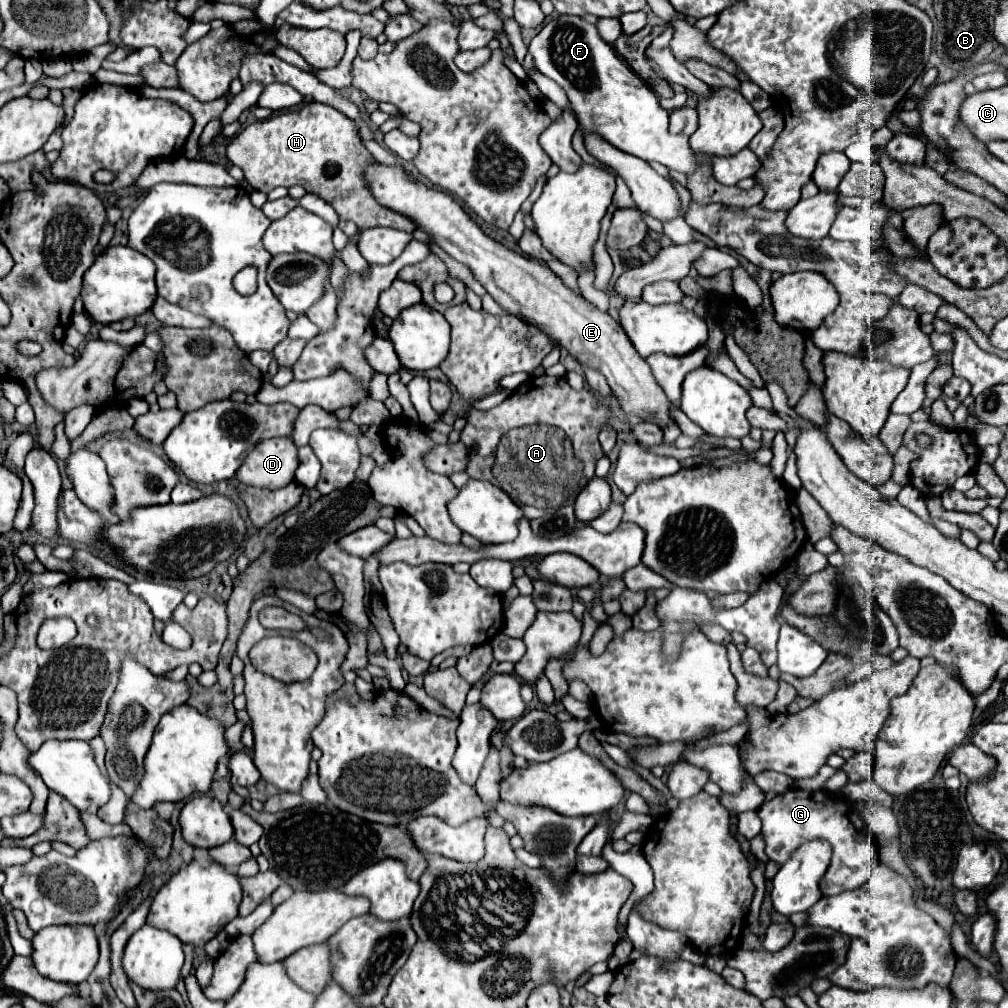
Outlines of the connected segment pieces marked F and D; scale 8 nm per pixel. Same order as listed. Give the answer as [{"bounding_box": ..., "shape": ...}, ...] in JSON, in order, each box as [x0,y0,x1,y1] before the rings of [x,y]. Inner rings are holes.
[{"bounding_box":[528,14,698,174],"shape":[[[560,14],[548,20],[532,38],[528,52],[534,56],[536,68],[566,92],[582,136],[598,134],[626,154],[656,160],[684,174],[696,170],[698,156],[692,152],[688,136],[668,132],[668,112],[658,104],[656,94],[618,58],[616,50],[600,38],[594,24],[580,16]]]},{"bounding_box":[236,438,298,488],"shape":[[[292,438],[264,440],[244,460],[244,468],[236,472],[240,482],[258,486],[258,488],[284,488],[294,480],[298,460],[298,446]]]}]

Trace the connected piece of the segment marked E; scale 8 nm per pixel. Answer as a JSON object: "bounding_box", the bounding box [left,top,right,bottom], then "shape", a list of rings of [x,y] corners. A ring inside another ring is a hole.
{"bounding_box":[366,164,674,428],"shape":[[[384,164],[368,168],[366,176],[372,194],[380,204],[392,210],[400,210],[416,222],[418,230],[424,230],[426,234],[434,236],[440,248],[444,248],[452,258],[472,270],[476,280],[504,310],[516,314],[524,322],[534,324],[548,336],[556,338],[560,346],[568,348],[568,352],[580,364],[588,364],[600,370],[606,376],[614,396],[620,400],[624,412],[636,414],[642,420],[646,420],[648,414],[656,412],[656,418],[660,420],[662,428],[674,422],[670,416],[670,400],[664,396],[656,380],[652,380],[652,372],[648,372],[646,360],[640,358],[634,344],[614,318],[596,310],[588,300],[576,296],[570,288],[562,284],[562,280],[550,268],[526,260],[504,244],[488,238],[480,230],[480,226],[468,218],[462,206],[454,202],[446,192],[428,188],[426,184],[406,176],[400,168]]]}

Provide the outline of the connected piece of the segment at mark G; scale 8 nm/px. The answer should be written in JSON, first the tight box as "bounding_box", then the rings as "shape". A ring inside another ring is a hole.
{"bounding_box":[758,788,878,896],"shape":[[[790,788],[784,794],[774,796],[768,804],[758,808],[758,816],[762,820],[762,838],[766,844],[766,856],[776,864],[786,864],[804,842],[810,840],[824,840],[832,846],[830,866],[820,882],[822,896],[834,896],[846,890],[860,888],[872,868],[878,864],[878,852],[872,844],[872,832],[866,820],[854,812],[842,798],[826,790],[800,790]]]}

